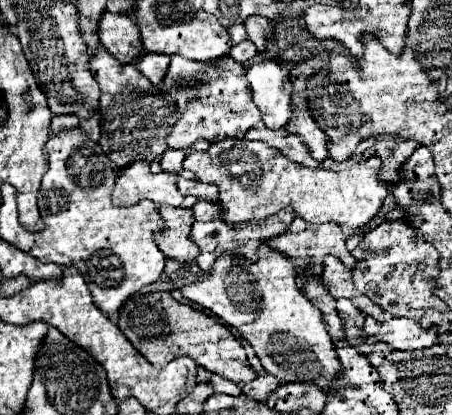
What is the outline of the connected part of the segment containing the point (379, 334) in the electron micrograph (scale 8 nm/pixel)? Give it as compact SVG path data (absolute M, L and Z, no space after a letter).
M366 315L364 331L378 341L386 341L394 349L422 349L436 343L436 333L422 329L416 319L406 317L392 317L378 323L374 317Z

